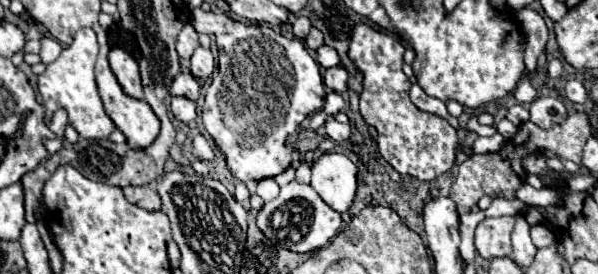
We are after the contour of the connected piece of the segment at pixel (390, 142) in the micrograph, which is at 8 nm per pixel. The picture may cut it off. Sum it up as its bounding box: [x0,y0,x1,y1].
[349,25,459,181]

